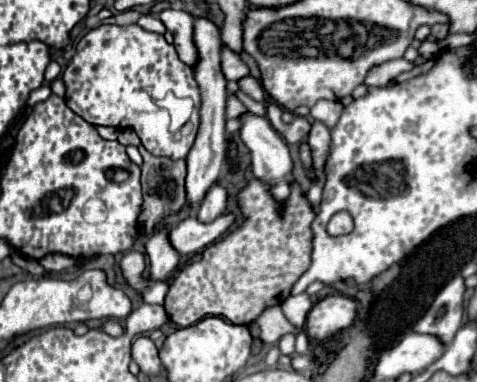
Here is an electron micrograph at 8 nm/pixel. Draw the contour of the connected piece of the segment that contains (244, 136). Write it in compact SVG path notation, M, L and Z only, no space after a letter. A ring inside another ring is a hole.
M245 112L239 116L241 118L241 128L239 128L239 138L245 142L245 146L251 152L251 164L253 164L253 174L265 182L269 182L271 194L277 200L287 200L289 196L289 184L291 184L291 156L289 156L289 146L287 142L277 134L277 130L273 130L273 126L269 124L267 118L257 116L253 112Z

